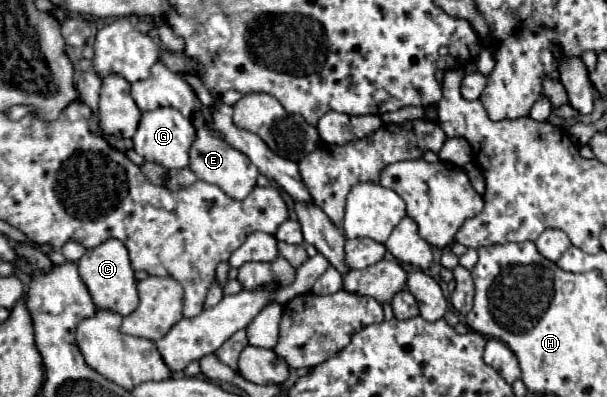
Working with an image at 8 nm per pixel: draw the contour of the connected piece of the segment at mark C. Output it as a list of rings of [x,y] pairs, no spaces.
[[[111,238],[97,248],[85,250],[83,258],[77,262],[77,268],[79,268],[81,280],[85,282],[97,308],[111,310],[111,312],[117,312],[121,316],[129,316],[137,308],[137,302],[139,302],[137,282],[133,278],[133,268],[131,268],[127,248],[123,242]]]

